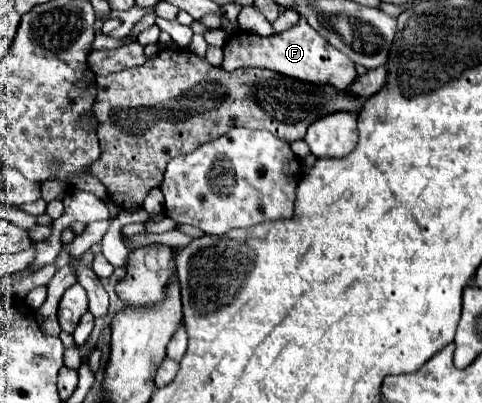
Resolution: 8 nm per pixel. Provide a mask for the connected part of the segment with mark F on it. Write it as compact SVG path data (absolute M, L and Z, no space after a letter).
M299 18L299 22L289 28L287 32L273 34L273 36L257 36L251 32L237 32L227 40L223 46L225 58L223 58L223 68L225 70L237 70L237 68L269 68L299 80L307 80L313 84L333 84L339 90L349 88L357 80L357 70L355 64L337 48L333 48L315 28L309 26L307 18Z

